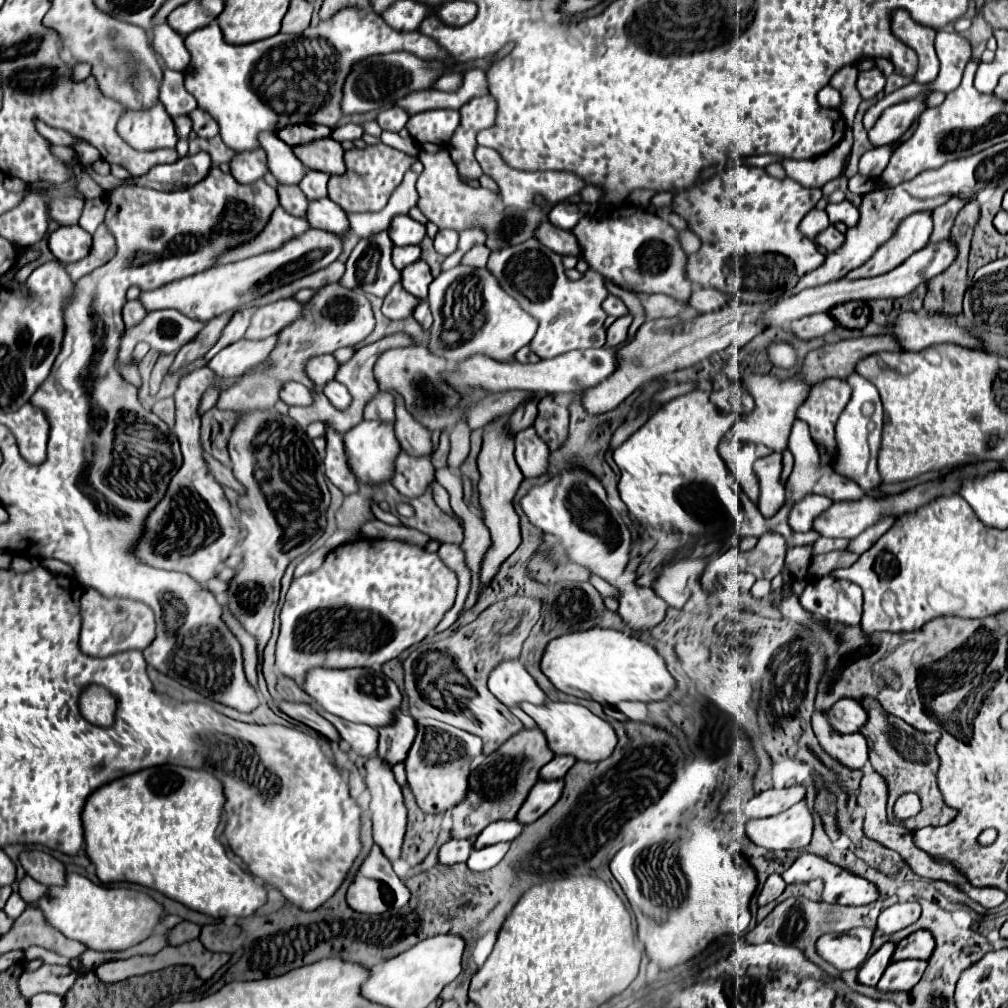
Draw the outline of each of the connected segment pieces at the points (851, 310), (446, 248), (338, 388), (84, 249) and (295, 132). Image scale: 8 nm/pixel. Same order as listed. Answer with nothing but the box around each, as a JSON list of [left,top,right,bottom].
[[831,302,869,330],[435,230,457,256],[323,380,351,410],[47,226,91,264],[275,124,331,146]]

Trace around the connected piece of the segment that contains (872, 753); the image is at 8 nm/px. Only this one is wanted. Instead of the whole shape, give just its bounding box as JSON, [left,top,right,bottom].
[859,698,955,832]

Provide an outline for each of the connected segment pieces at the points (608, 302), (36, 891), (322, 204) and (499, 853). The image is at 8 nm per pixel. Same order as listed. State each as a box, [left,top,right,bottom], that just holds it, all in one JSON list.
[[603,294,629,318],[19,876,47,904],[305,198,349,234],[467,842,509,872]]

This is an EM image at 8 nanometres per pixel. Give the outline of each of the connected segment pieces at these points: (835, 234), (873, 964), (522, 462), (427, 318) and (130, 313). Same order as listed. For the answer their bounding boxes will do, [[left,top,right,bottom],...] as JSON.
[[815,226,843,252],[857,944,895,986],[515,428,549,478],[415,302,433,330],[123,300,147,326]]

